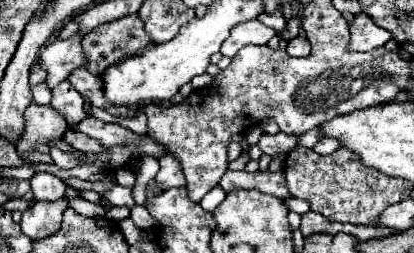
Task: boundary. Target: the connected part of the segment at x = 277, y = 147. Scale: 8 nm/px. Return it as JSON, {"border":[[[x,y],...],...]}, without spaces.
{"border":[[[278,132],[278,134],[262,134],[258,146],[260,146],[260,150],[264,154],[276,158],[282,152],[288,154],[290,150],[294,150],[298,146],[298,136],[290,136],[290,134],[284,134],[284,132]]]}

